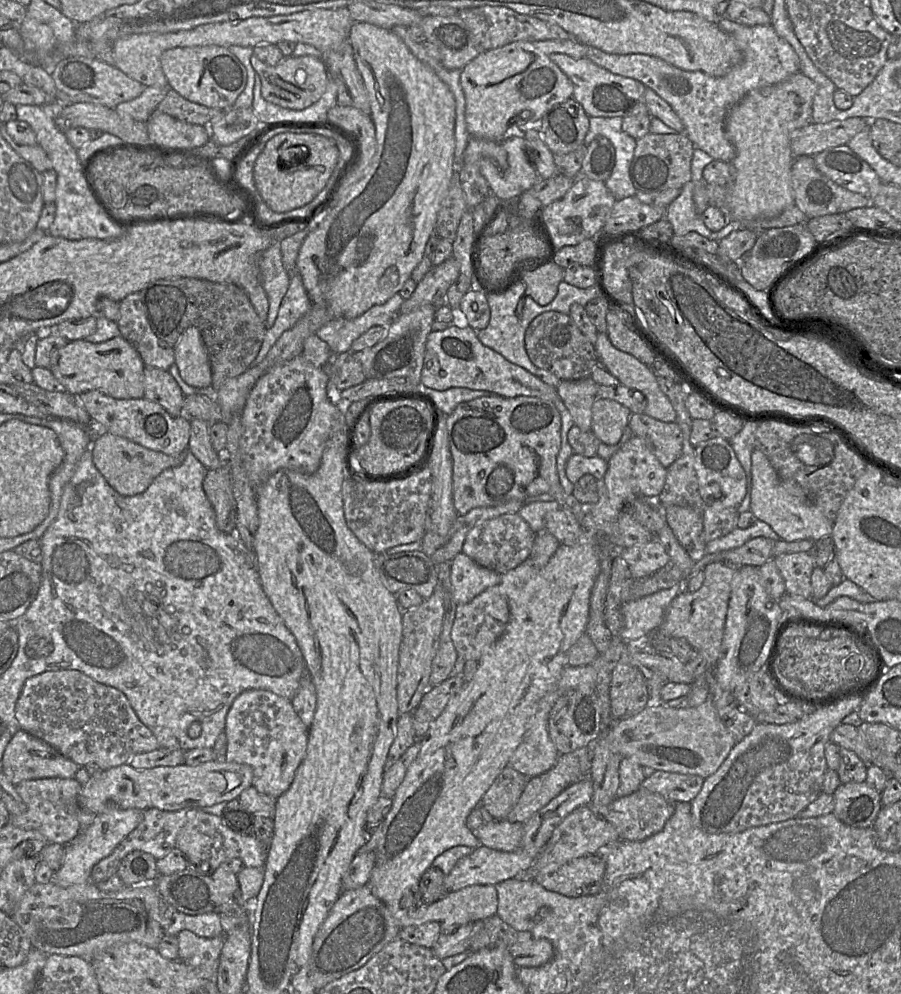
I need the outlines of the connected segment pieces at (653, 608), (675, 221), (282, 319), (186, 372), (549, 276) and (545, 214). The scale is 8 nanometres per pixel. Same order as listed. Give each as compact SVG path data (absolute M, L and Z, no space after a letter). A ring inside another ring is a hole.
M680 588L663 589L645 597L628 599L622 608L624 625L620 633L620 638L627 643L645 644L646 638L651 631L655 630L663 622L668 606L679 591L681 591L679 589Z
M687 182L676 199L667 207L665 218L670 222L674 235L683 236L689 232L697 232L701 236L717 239L717 232L710 231L696 212L693 201L694 183Z
M295 274L289 277L289 286L282 299L274 324L266 328L264 340L257 357L251 367L257 366L266 357L277 339L291 329L310 309L311 300L305 290L301 276Z
M188 327L173 350L175 364L188 385L196 388L207 388L212 385L208 353L196 327Z
M552 261L535 270L525 272L521 280L526 285L527 295L540 305L547 305L557 295L558 286L564 280L564 270Z
M580 176L562 198L541 210L538 219L555 248L560 249L577 245L586 239L596 239L615 203L616 199L605 183Z

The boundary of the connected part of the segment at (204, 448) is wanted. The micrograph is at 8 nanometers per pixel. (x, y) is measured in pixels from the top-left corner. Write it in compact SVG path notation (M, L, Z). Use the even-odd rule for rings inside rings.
M201 419L190 420L188 450L200 460L206 469L213 469L219 465L220 459L218 452L212 446L208 428L209 424Z

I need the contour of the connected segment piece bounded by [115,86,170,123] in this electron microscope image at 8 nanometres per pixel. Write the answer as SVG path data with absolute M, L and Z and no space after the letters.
M146 87L141 95L120 103L115 110L120 117L130 117L134 121L147 123L169 89L170 87Z

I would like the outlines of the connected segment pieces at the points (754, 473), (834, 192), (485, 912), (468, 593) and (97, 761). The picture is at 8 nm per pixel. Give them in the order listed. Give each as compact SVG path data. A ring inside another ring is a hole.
M759 449L751 453L751 500L750 511L767 523L781 540L817 541L831 536L833 522L828 520L796 483L782 479L771 465L767 456Z
M812 156L795 157L791 168L791 182L794 192L794 204L804 213L806 219L829 214L845 214L852 209L872 205L868 197L852 192L823 175L816 168Z
M473 885L451 891L443 899L431 904L423 901L413 911L412 918L415 919L415 925L427 922L465 925L492 917L497 914L497 908L498 895L494 885Z
M463 551L451 562L452 596L456 605L466 604L501 582L501 574L477 564Z
M77 670L48 671L27 679L16 702L15 715L20 725L20 729L37 738L44 740L53 748L55 748L58 752L60 752L63 756L76 763L79 767L85 767L89 764L95 764L100 770L108 770L110 768L117 767L123 764L129 764L130 759L135 754L150 752L160 748L154 734L140 721L135 711L131 707L129 700L121 691L117 690L114 687L98 683L92 678Z

